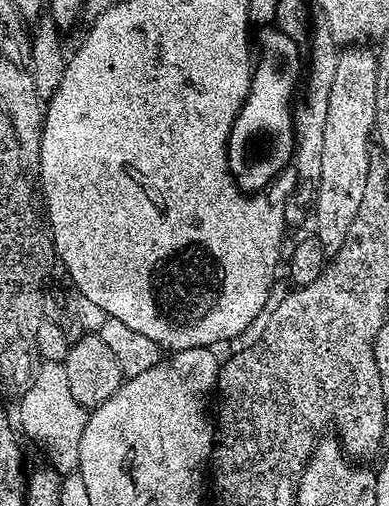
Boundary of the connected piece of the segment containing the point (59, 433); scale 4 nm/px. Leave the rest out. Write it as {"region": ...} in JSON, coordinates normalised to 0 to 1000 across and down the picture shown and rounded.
{"region":[[[103,717],[85,747],[85,763],[75,763],[75,771],[46,785],[44,798],[44,838],[57,860],[69,860],[121,899],[118,915],[144,933],[190,935],[203,921],[208,858],[219,858],[229,814],[208,802],[208,794],[198,794],[198,787],[188,787],[188,771],[177,771],[177,747],[167,747],[162,721]]]}

